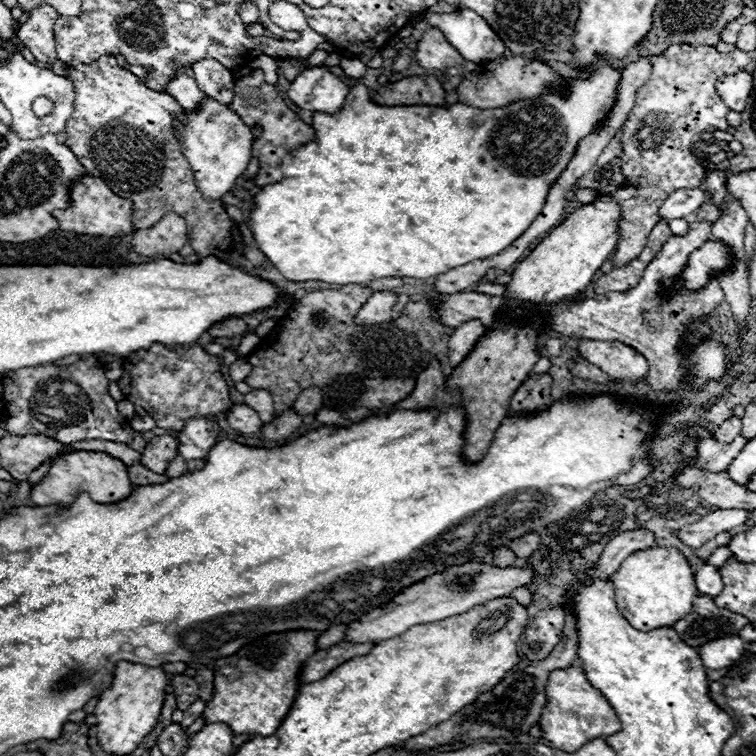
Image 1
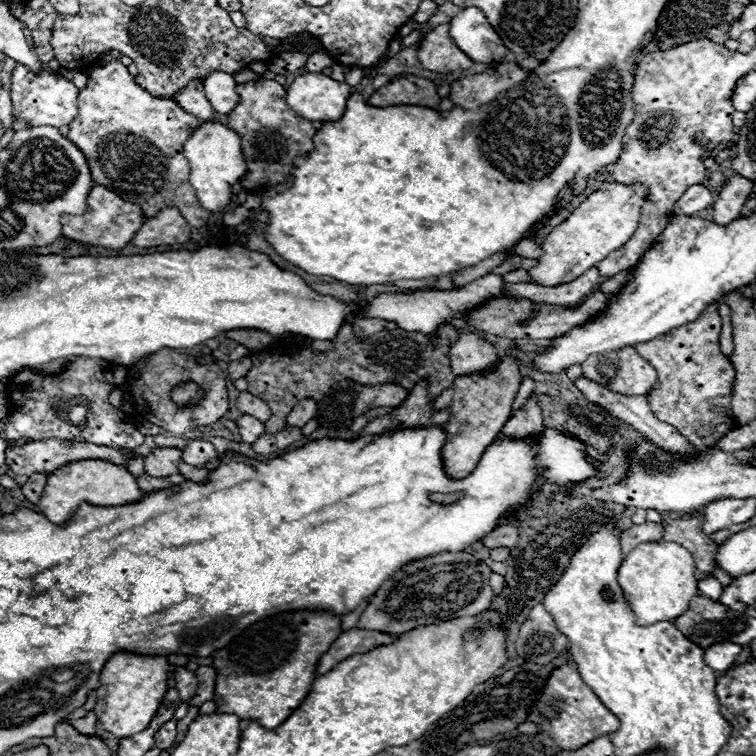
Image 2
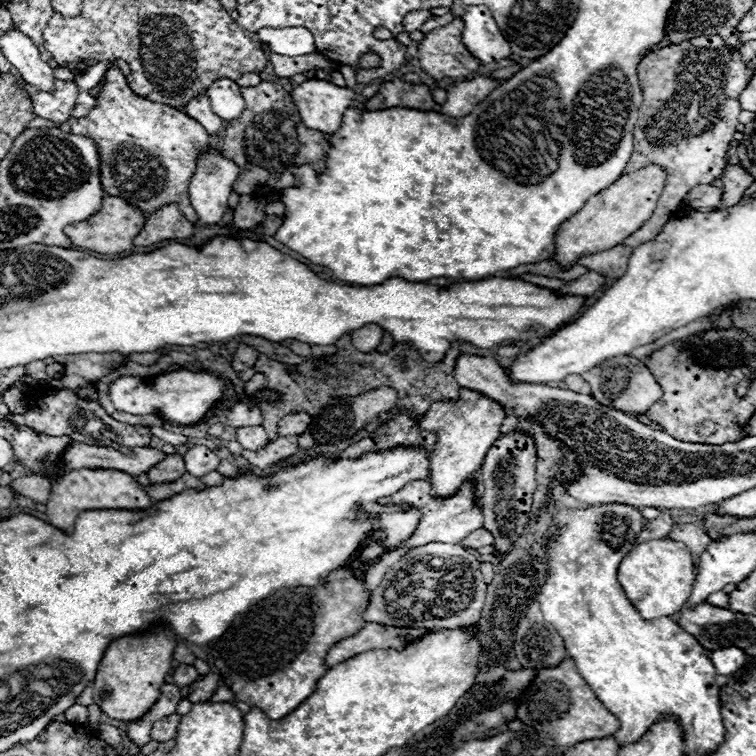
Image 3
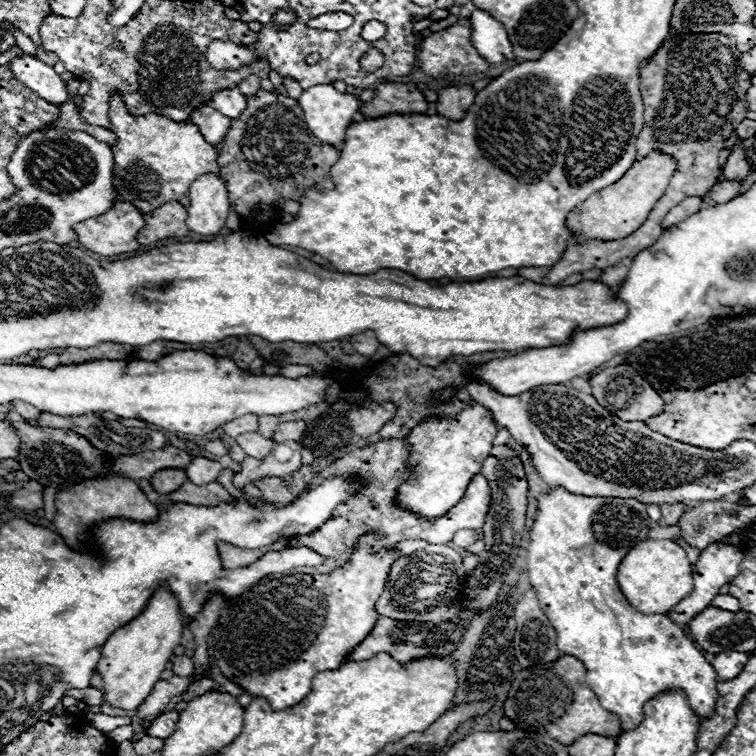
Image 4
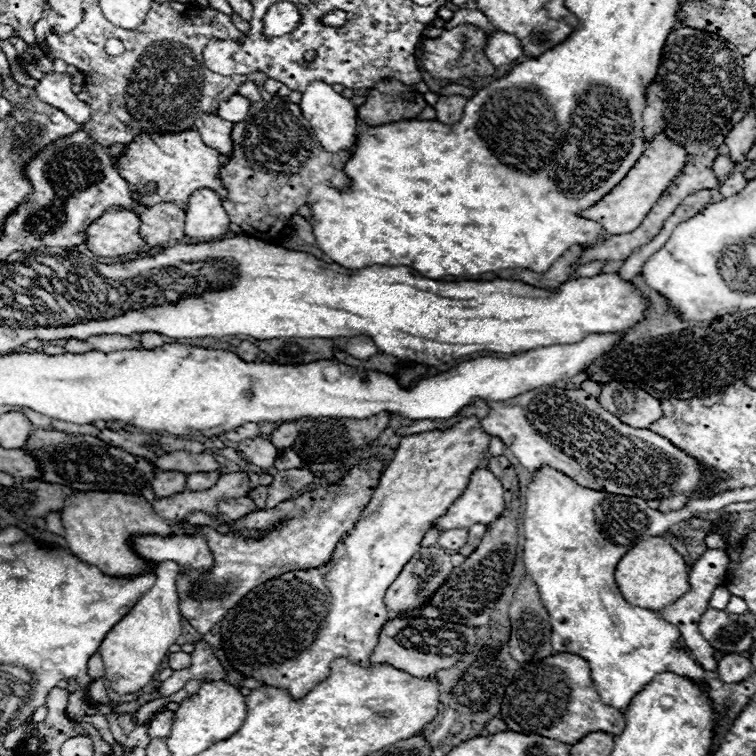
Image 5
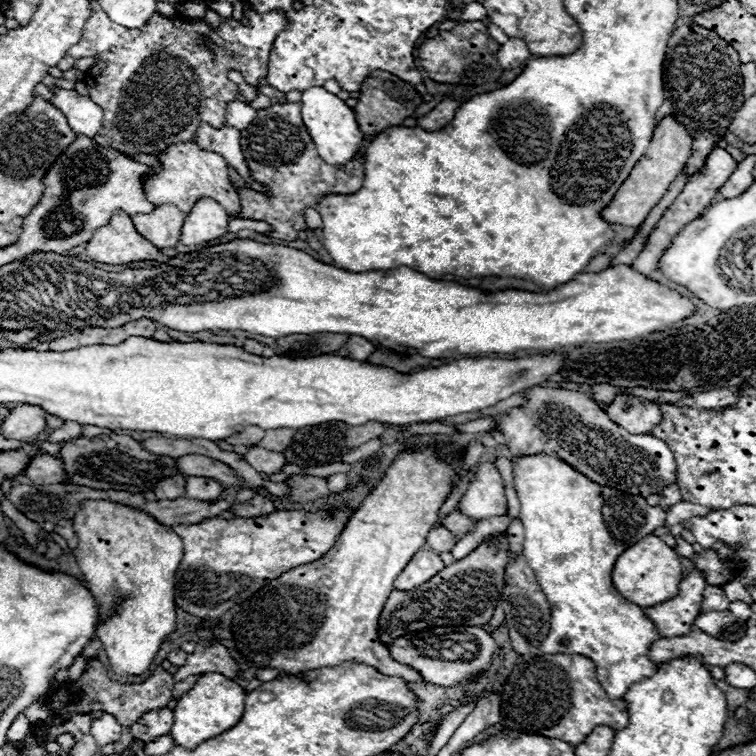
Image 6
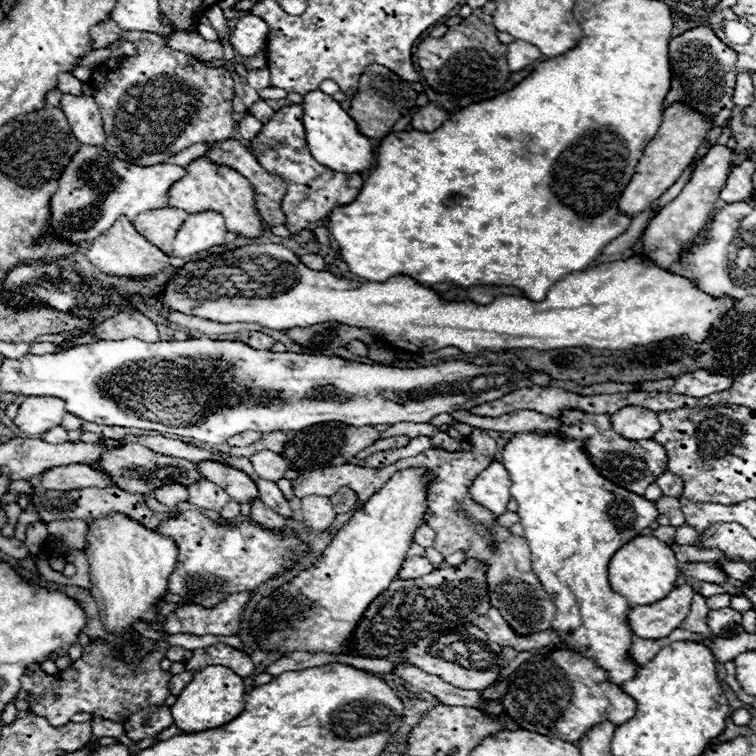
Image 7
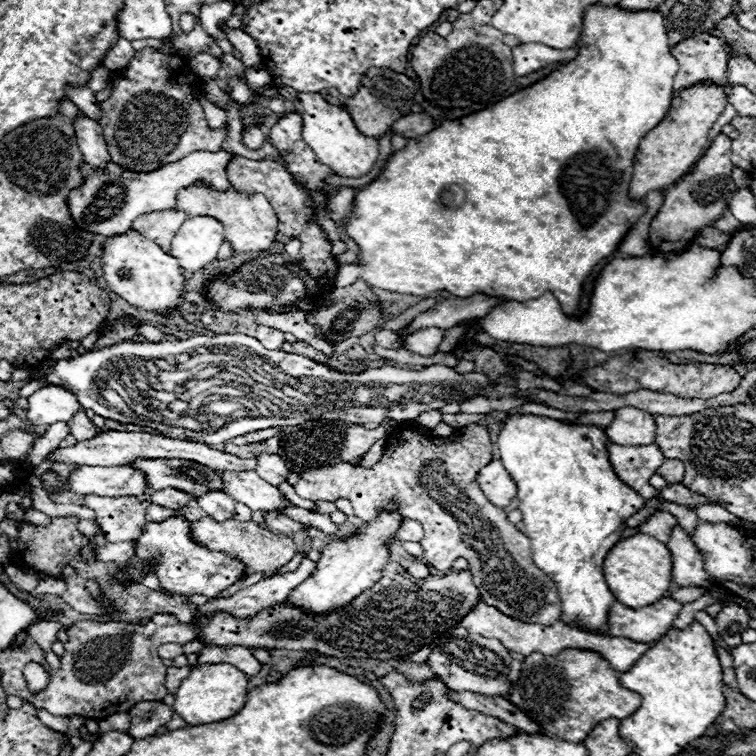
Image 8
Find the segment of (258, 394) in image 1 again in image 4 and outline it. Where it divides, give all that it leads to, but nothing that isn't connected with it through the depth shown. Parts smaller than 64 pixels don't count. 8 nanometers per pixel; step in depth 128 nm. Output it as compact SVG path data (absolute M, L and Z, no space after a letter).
M248 414L248 416L242 416L242 418L236 418L228 424L224 424L224 432L232 438L240 436L240 434L246 434L246 432L256 432L258 430L258 418Z

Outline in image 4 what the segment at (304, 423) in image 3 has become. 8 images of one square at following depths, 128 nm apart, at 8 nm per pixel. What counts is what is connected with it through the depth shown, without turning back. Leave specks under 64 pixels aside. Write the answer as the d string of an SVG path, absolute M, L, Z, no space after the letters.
M300 420L300 422L282 422L278 428L276 428L276 434L274 434L274 442L284 442L284 440L300 440L300 436L304 434L306 430L306 424Z

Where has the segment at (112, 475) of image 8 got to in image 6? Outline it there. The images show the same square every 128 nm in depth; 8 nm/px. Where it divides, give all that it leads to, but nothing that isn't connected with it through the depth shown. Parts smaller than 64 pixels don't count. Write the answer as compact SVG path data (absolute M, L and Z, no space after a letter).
M36 456L26 470L26 476L34 484L68 484L68 474L64 472L62 460L54 456Z

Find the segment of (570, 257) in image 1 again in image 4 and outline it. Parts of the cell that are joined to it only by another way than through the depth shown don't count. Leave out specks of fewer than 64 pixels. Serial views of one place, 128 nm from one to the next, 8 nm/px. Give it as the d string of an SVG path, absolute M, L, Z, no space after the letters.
M650 152L644 160L638 160L632 164L632 168L626 172L624 178L620 178L610 188L604 188L596 194L592 194L584 204L578 204L570 214L566 224L576 230L578 240L618 240L626 238L628 234L636 232L644 220L648 218L650 210L658 202L658 198L664 194L670 178L674 176L678 164L672 160L670 154L664 152Z

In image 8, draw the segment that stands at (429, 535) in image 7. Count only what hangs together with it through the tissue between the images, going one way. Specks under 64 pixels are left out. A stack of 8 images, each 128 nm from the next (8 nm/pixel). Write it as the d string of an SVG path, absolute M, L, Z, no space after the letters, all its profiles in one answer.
M404 518L398 532L396 532L398 540L412 540L412 542L420 542L420 538L424 536L424 530L422 530L422 524L416 522L416 520L408 520Z

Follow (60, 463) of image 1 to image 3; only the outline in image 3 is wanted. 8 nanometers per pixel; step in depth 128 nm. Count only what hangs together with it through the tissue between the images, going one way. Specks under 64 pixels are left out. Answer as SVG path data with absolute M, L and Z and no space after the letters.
M72 470L52 484L50 500L46 502L48 522L66 534L74 532L74 520L84 510L100 510L100 508L118 508L118 510L148 510L152 500L142 490L142 486L126 472L118 470Z

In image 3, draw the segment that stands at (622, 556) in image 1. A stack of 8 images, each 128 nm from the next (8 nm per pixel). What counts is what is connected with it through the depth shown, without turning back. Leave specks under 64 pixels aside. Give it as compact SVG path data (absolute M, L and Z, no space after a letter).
M662 510L656 520L650 520L648 526L644 526L644 530L636 536L636 542L648 542L648 540L656 540L656 538L666 538L670 534L672 526L674 526L672 514L668 510Z

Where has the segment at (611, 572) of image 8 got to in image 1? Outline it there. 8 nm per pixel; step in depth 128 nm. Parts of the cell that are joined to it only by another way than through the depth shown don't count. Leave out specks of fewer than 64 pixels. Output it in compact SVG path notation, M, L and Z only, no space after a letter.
M656 546L644 552L634 552L612 574L616 602L622 616L642 632L650 632L660 626L672 626L676 620L692 612L692 600L696 598L694 570L678 548Z

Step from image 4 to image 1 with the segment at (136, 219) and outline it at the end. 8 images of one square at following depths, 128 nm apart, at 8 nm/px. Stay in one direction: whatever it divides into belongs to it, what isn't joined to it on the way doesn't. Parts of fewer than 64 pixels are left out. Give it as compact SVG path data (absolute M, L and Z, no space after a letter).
M84 176L72 186L72 206L66 210L56 210L52 212L54 218L58 220L60 228L70 230L70 232L80 232L80 234L90 234L90 236L110 236L110 238L124 238L134 232L132 224L132 202L126 198L116 196L100 178L94 176Z

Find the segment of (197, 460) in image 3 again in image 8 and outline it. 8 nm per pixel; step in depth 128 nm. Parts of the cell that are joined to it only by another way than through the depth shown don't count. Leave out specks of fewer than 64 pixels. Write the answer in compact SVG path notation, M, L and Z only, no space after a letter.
M208 492L202 498L198 498L198 504L202 510L206 510L208 516L212 516L216 522L230 520L234 514L234 498L226 492Z

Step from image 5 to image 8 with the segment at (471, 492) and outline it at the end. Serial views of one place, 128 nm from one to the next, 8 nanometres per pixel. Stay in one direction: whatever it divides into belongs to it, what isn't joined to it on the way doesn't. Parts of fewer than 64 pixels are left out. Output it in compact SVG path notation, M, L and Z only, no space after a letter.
M492 460L488 466L484 466L484 470L478 472L476 482L494 506L504 508L516 496L516 484L510 474L502 468L500 460Z

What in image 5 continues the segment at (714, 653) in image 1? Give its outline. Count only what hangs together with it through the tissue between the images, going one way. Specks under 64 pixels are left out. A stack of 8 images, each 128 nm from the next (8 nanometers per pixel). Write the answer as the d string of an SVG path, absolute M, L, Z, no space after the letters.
M728 654L720 658L716 672L718 672L718 678L726 684L740 684L754 674L750 660L742 654Z

